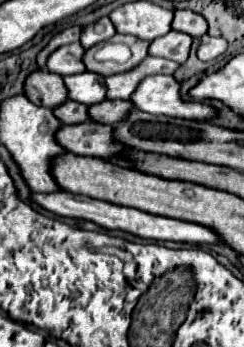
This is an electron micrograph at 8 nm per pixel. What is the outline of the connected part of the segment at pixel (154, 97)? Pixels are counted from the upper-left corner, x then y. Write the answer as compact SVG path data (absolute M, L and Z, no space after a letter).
M149 75L137 85L137 91L129 97L135 109L151 115L167 115L181 119L207 119L215 115L215 109L205 103L183 101L179 97L179 83L173 75Z

